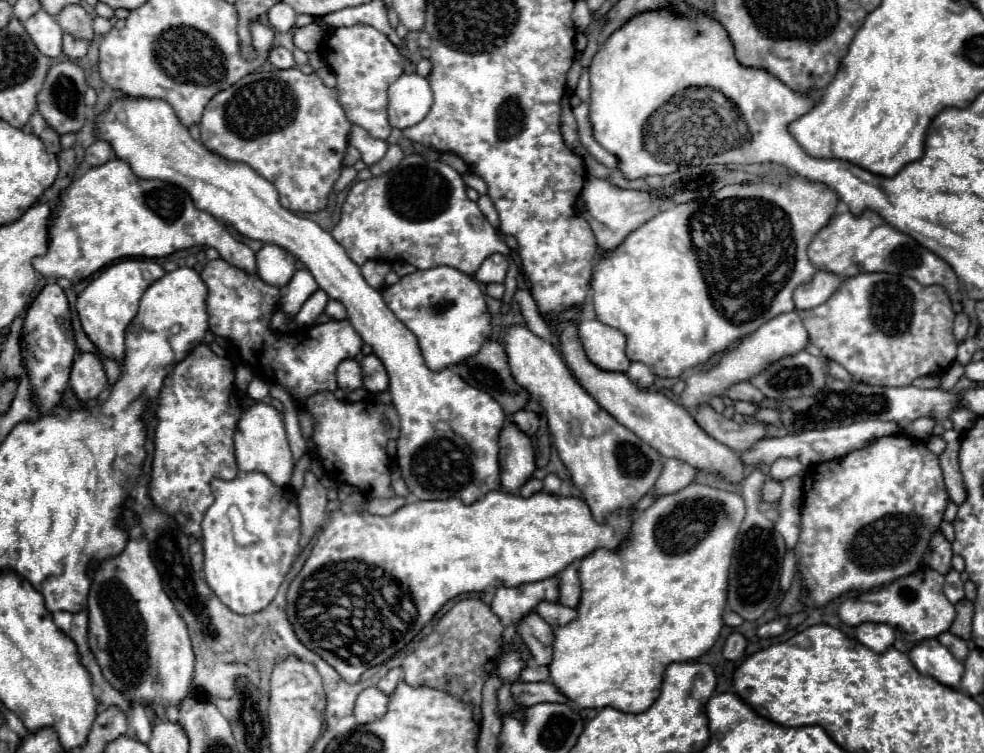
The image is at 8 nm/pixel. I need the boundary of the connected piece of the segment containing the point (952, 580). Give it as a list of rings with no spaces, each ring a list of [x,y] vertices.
[[[948,571],[946,575],[946,583],[944,583],[944,595],[952,601],[952,603],[958,603],[964,599],[964,583],[960,579],[960,573],[958,571]]]

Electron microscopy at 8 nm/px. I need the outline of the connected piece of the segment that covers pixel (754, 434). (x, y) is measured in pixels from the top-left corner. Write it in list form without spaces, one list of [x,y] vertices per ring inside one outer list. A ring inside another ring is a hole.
[[[710,405],[708,407],[696,407],[696,411],[690,411],[696,423],[718,443],[724,443],[726,447],[734,451],[744,451],[752,447],[756,441],[764,439],[766,429],[762,423],[736,423],[732,419],[726,419],[722,413],[716,413]]]

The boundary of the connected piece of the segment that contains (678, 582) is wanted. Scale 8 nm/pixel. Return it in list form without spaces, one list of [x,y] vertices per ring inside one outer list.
[[[692,483],[676,493],[662,495],[656,499],[654,505],[650,505],[644,513],[640,513],[632,525],[632,535],[630,539],[618,549],[618,551],[594,551],[592,555],[582,559],[582,565],[578,569],[580,583],[582,583],[582,595],[580,595],[580,605],[578,605],[578,617],[570,621],[568,625],[556,627],[554,629],[554,641],[552,641],[552,661],[548,665],[550,669],[550,683],[576,707],[580,709],[604,709],[604,707],[614,707],[624,713],[644,713],[660,695],[660,683],[666,667],[674,661],[690,661],[698,659],[702,653],[706,653],[716,639],[720,637],[722,631],[722,613],[726,607],[726,589],[728,589],[728,567],[732,561],[734,553],[734,541],[736,533],[740,529],[740,523],[746,515],[746,505],[744,499],[736,493],[730,491],[720,491],[712,489],[700,483]]]

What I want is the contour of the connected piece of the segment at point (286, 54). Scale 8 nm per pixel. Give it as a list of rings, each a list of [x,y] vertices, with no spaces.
[[[274,47],[274,49],[270,51],[270,55],[268,55],[268,61],[270,61],[276,69],[290,69],[290,67],[294,67],[294,57],[292,57],[292,53],[290,53],[288,49],[284,49],[284,47]]]

